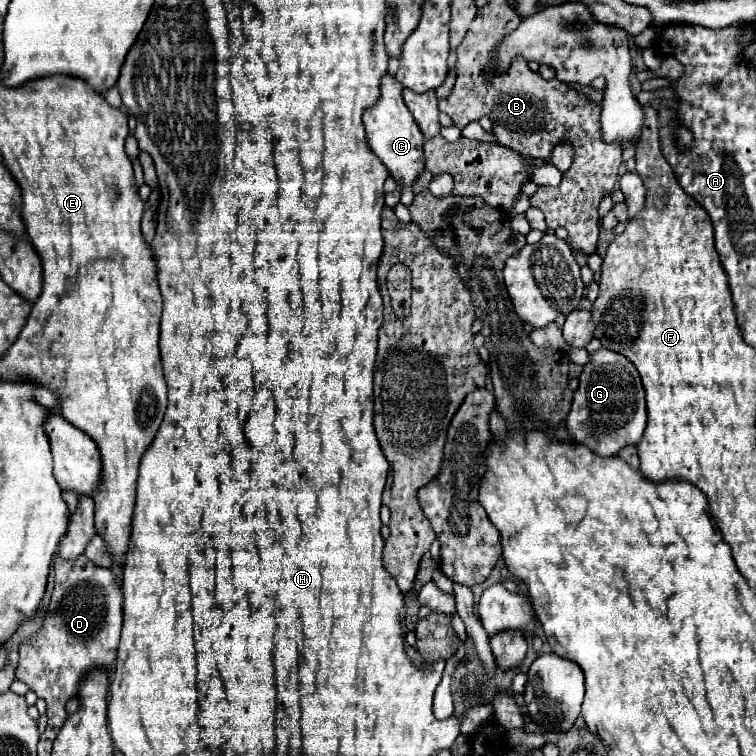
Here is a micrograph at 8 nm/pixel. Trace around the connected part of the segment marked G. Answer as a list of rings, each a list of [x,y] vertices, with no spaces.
[[[597,349],[579,377],[579,389],[567,415],[567,431],[573,441],[587,445],[603,457],[617,455],[625,445],[637,445],[647,425],[645,389],[635,365],[611,349]]]

